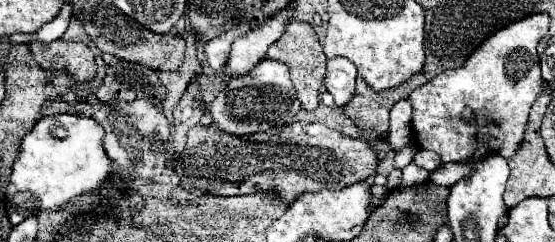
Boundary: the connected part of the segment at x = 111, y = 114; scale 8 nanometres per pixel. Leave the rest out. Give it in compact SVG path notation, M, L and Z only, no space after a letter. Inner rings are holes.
M55 97L47 105L43 105L41 117L51 117L51 115L59 115L59 113L85 115L85 117L89 115L91 119L99 121L99 125L103 125L103 129L105 129L103 149L105 149L107 157L115 163L117 169L125 169L131 175L139 175L139 177L163 175L165 165L167 165L169 143L171 143L171 139L169 139L171 125L169 125L167 117L163 115L163 111L155 105L151 105L149 101L115 99L111 103L101 103L101 101L91 97L85 101L77 99L73 103L65 103L61 97Z

